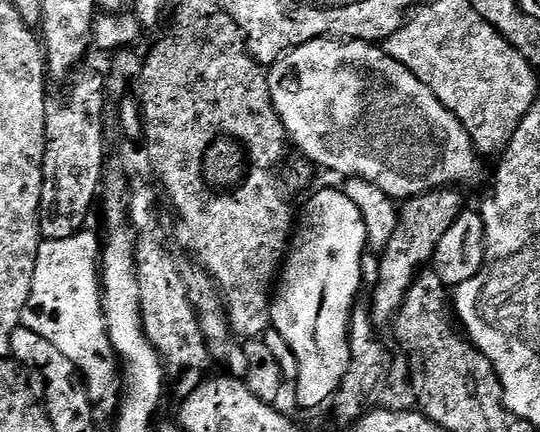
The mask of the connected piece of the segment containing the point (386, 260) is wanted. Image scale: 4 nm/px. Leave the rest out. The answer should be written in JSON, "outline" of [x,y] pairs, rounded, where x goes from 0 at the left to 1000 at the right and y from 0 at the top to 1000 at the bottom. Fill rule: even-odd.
{"outline":[[[843,433],[804,438],[770,456],[752,458],[737,477],[739,514],[728,549],[720,553],[717,576],[700,597],[702,653],[694,660],[694,690],[685,690],[683,697],[687,731],[694,736],[696,755],[709,757],[715,743],[719,750],[731,736],[769,644],[789,616],[783,611],[789,604],[793,611],[804,597],[817,553],[824,553],[824,535],[839,525],[839,516],[859,481],[857,456],[850,447],[856,444]]]}

